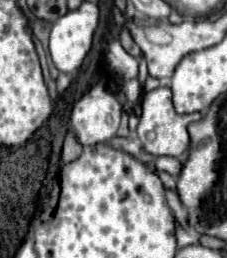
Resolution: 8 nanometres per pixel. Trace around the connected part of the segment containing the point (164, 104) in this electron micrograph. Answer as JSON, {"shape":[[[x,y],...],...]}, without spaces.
{"shape":[[[159,87],[155,91],[145,93],[141,101],[143,113],[139,117],[139,127],[137,127],[137,137],[143,143],[143,149],[151,155],[169,155],[169,157],[181,157],[187,153],[189,147],[189,133],[187,125],[193,121],[201,119],[201,113],[175,113],[173,101],[171,101],[171,89],[169,87]]]}

